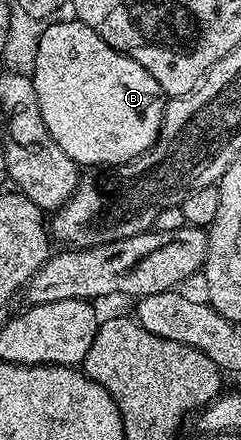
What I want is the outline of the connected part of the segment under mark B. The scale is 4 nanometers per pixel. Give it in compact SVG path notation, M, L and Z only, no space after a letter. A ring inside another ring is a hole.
M55 19L50 22L55 24L47 23L47 28L38 40L38 49L34 52L32 79L36 86L36 98L40 98L40 114L44 114L44 126L48 126L48 134L56 138L60 150L64 150L64 154L68 154L68 158L72 158L79 166L126 164L144 154L144 150L148 150L156 142L167 97L156 78L152 78L152 74L148 74L144 66L108 46L108 42L104 42L104 38L96 34L96 30L83 24L81 20L69 19Z

